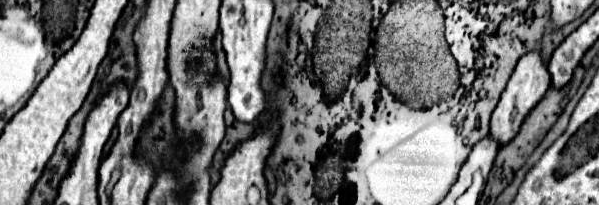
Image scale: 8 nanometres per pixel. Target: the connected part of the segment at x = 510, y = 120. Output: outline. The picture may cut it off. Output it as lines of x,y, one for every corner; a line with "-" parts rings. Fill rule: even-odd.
527,53
525,57
521,57
521,61
517,63
515,73
509,79
509,83
501,95
501,101
491,117
491,133
489,135
497,141
499,147
513,141
513,137
519,133
519,127
523,125
525,117
533,111
533,105
537,105
537,101
541,101
541,97
543,97
543,93
547,93
549,85
551,85
551,77
549,77
545,63
541,61
541,55

